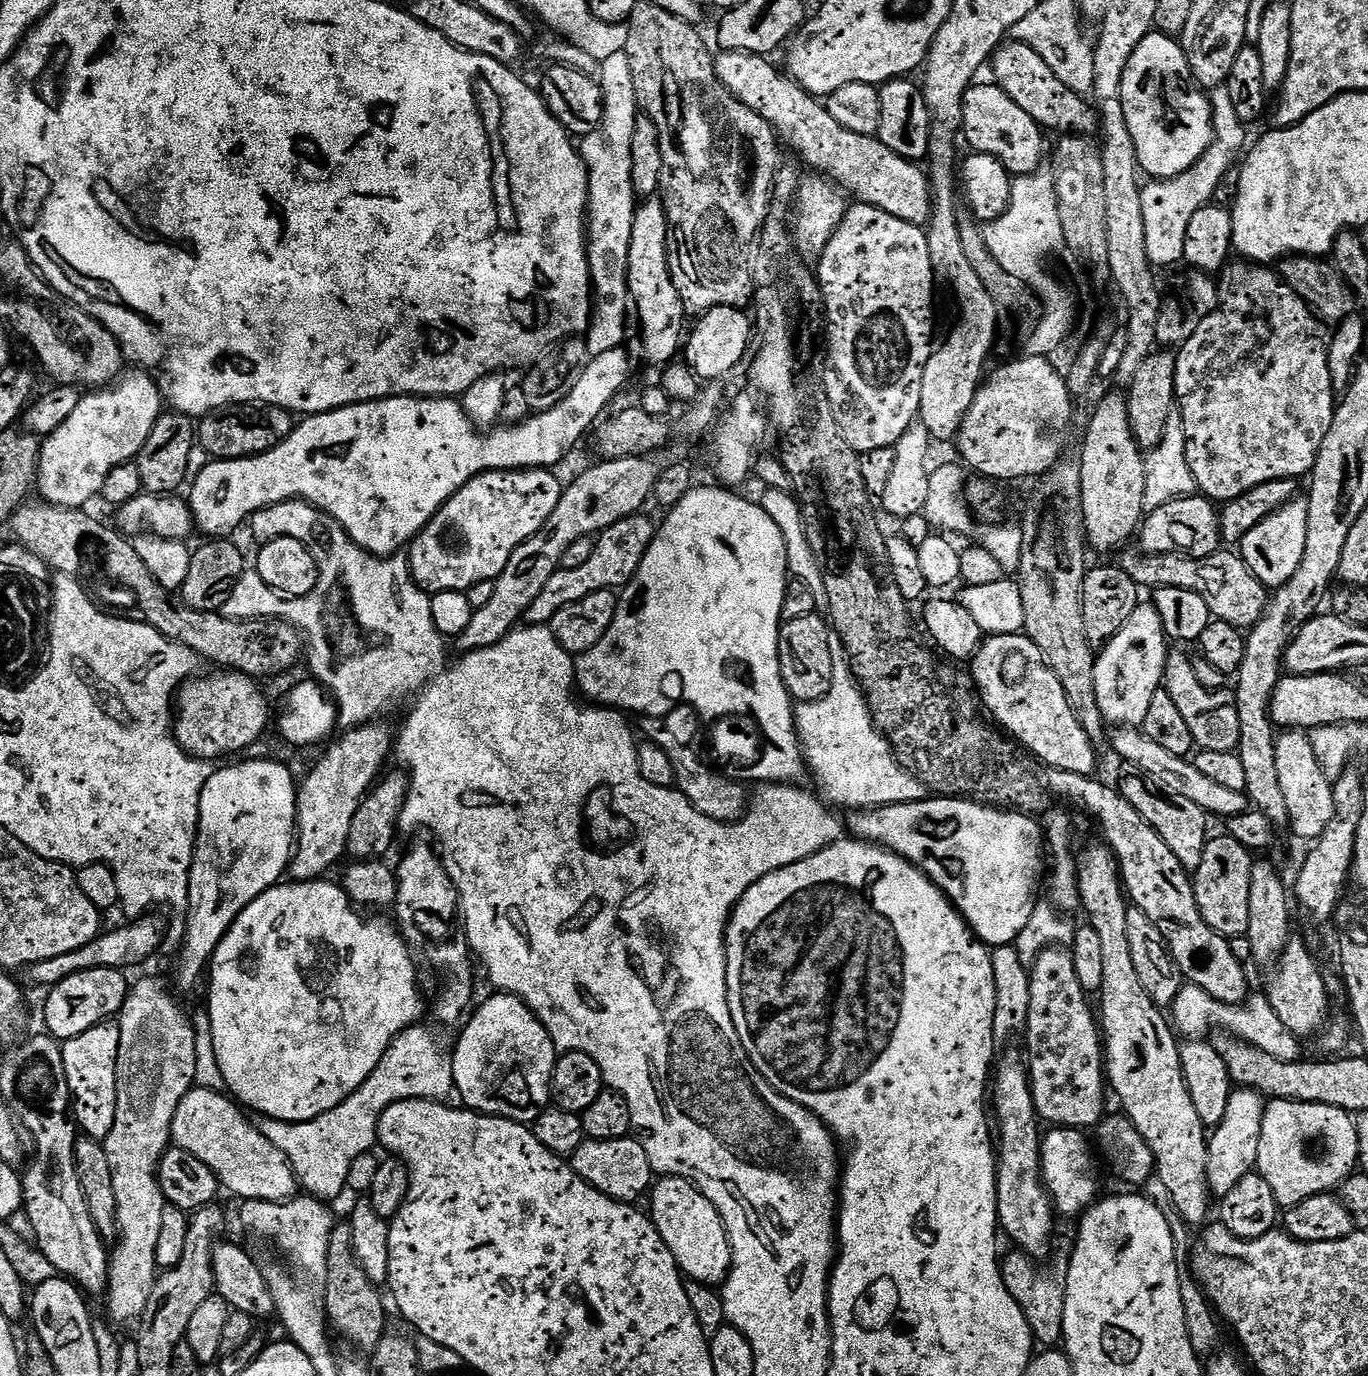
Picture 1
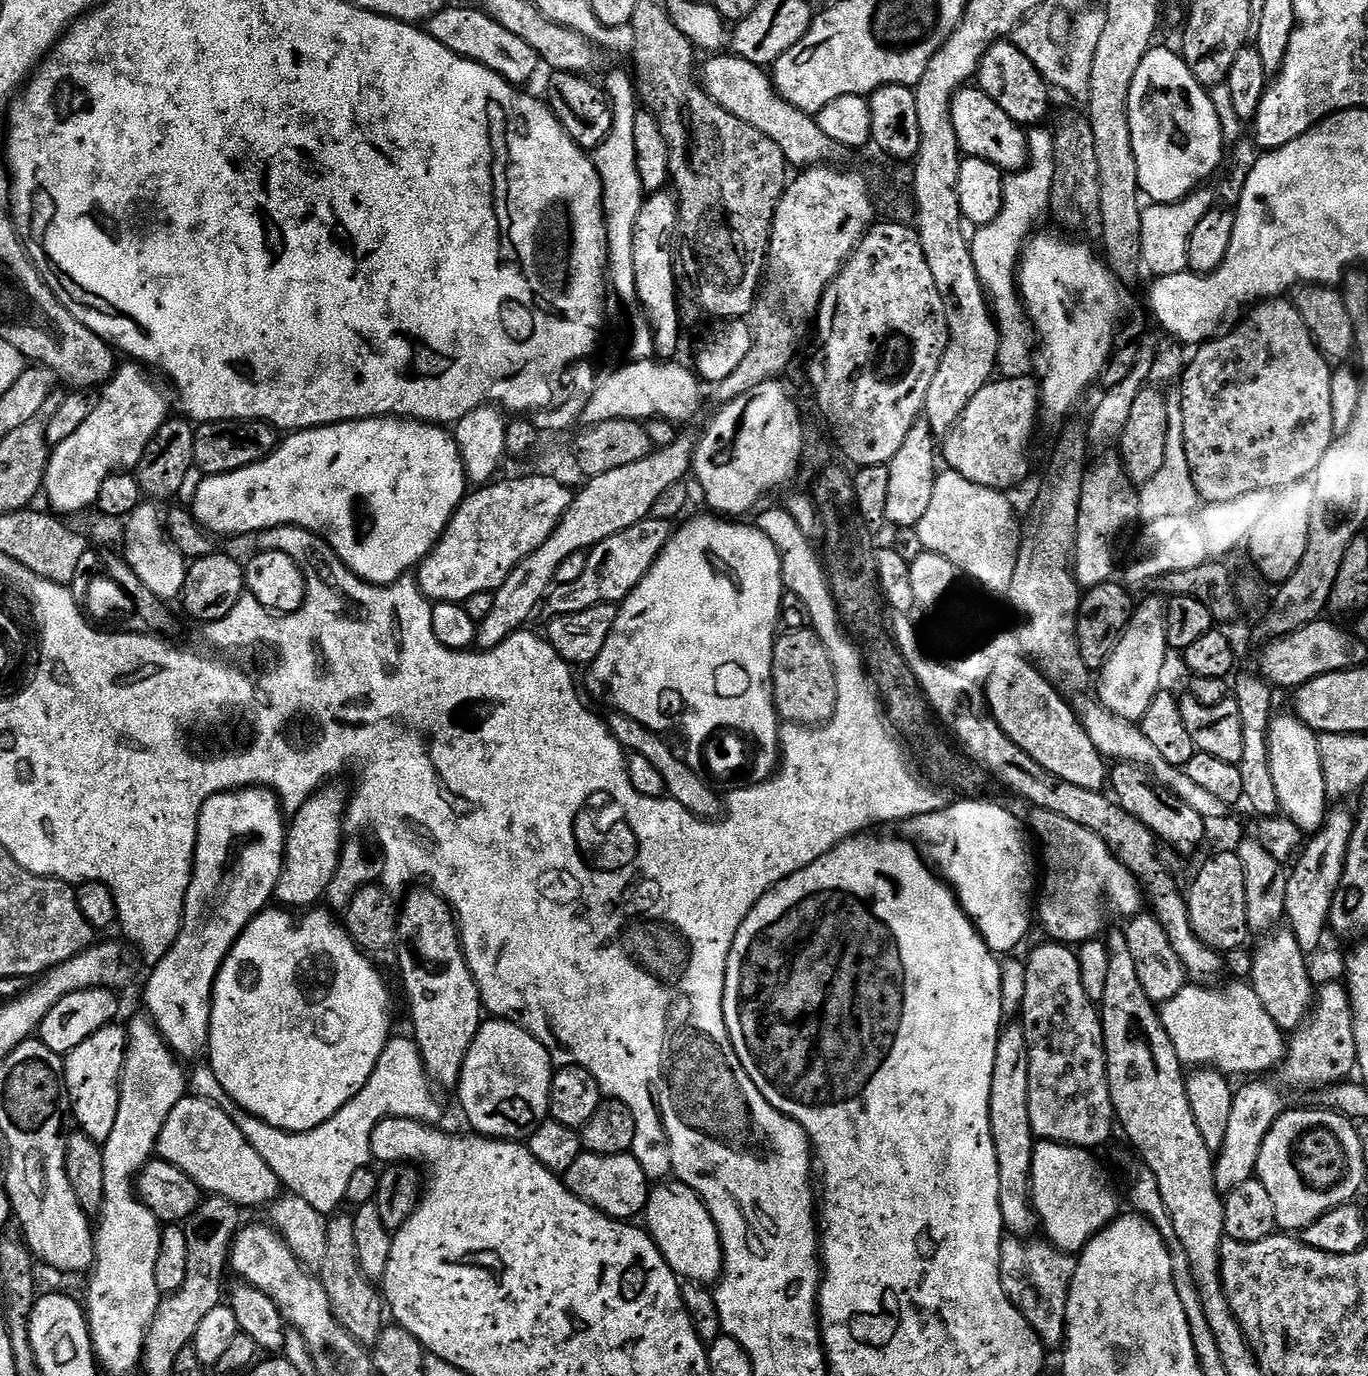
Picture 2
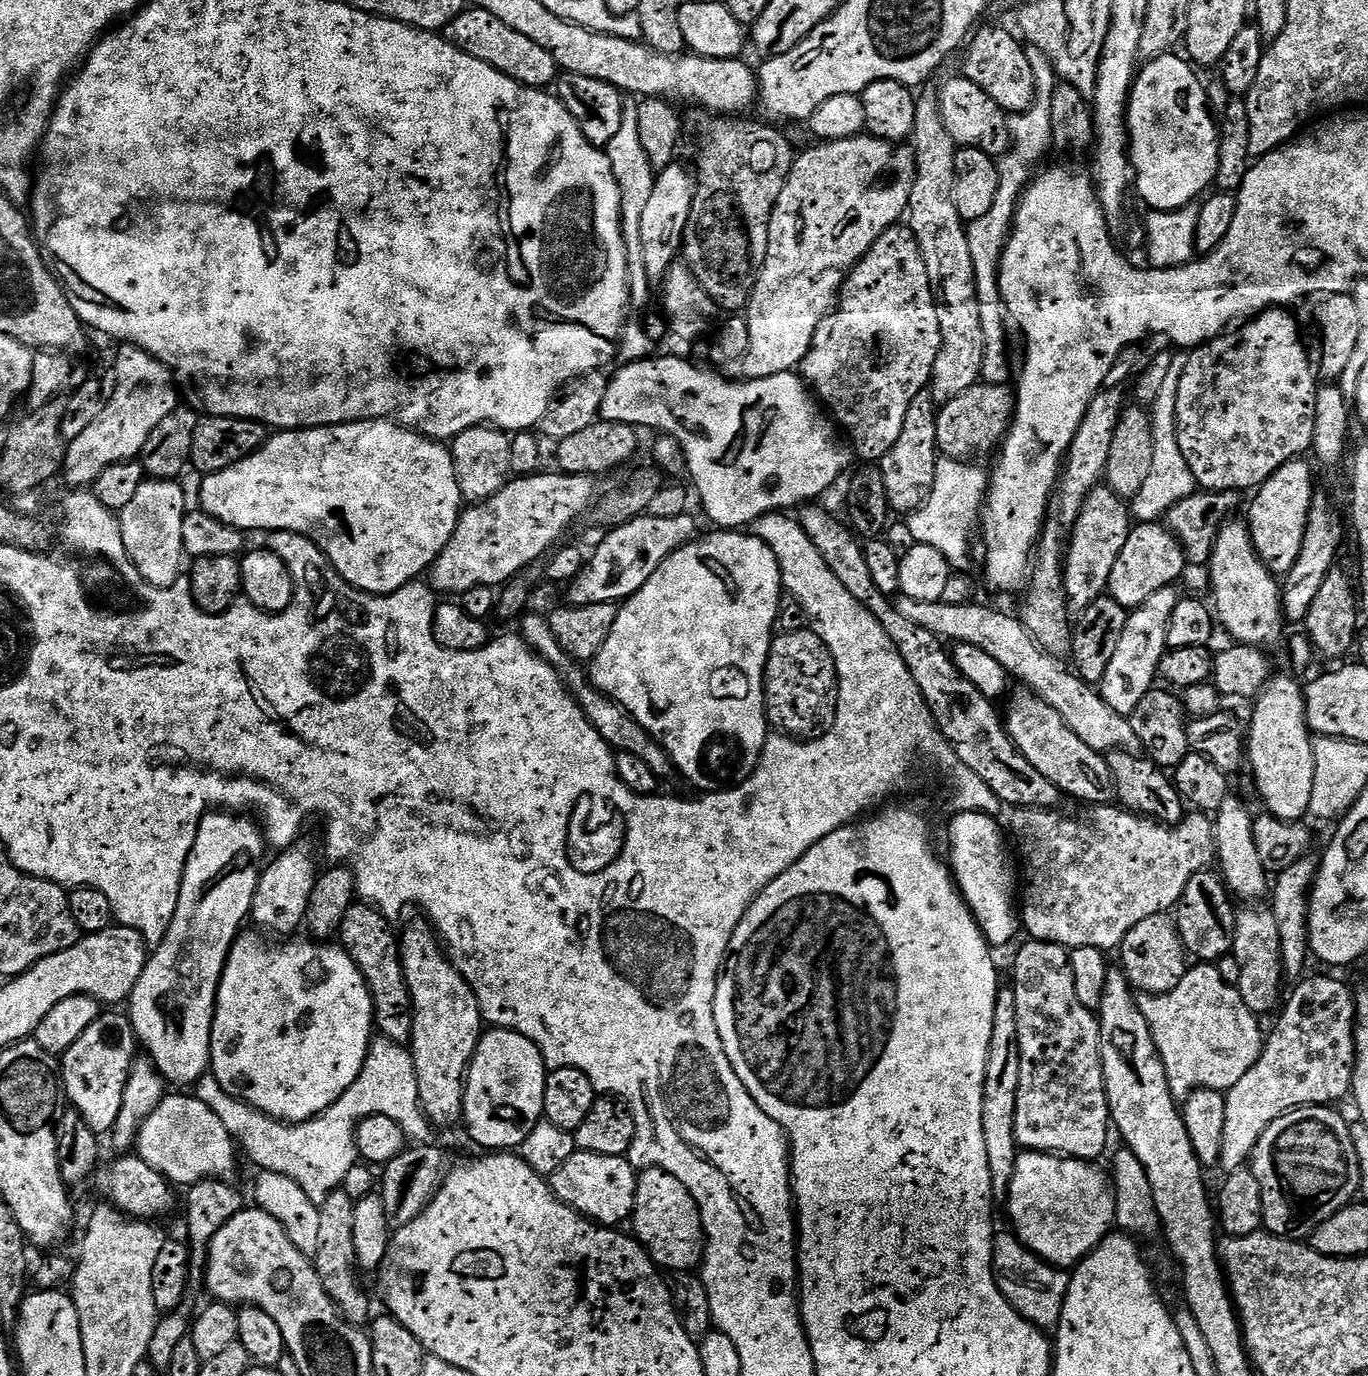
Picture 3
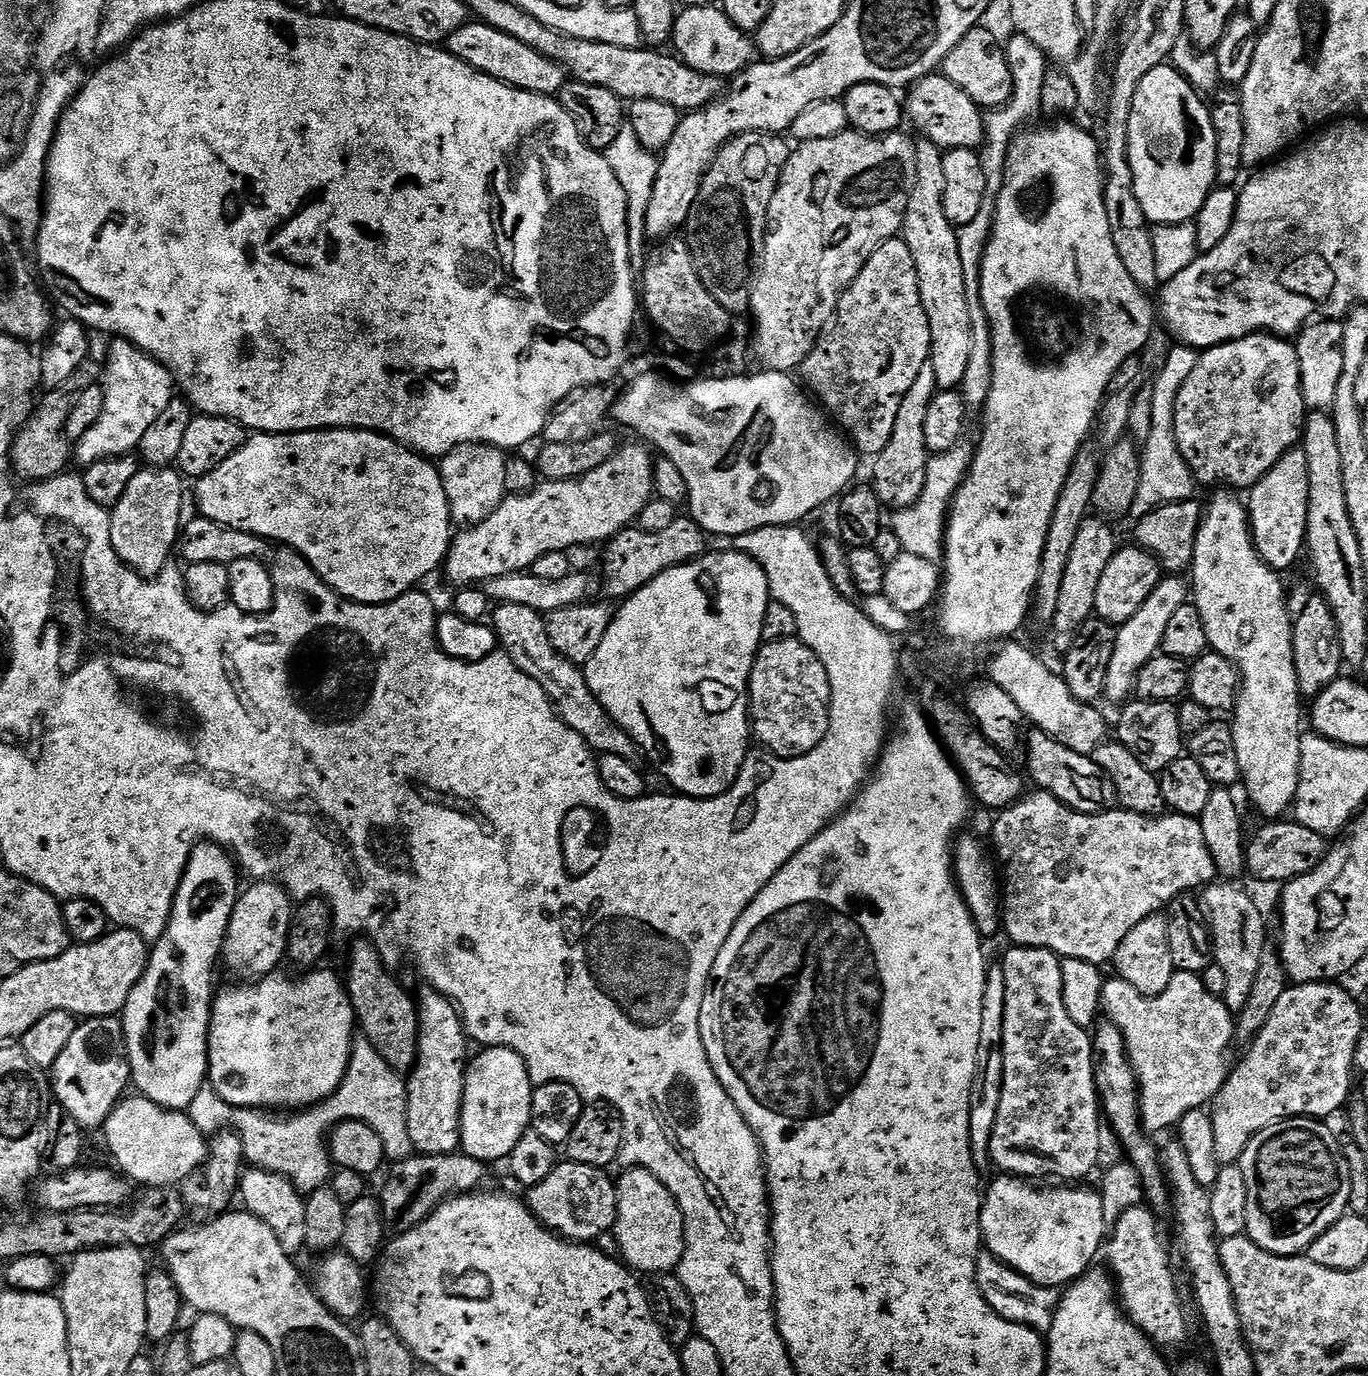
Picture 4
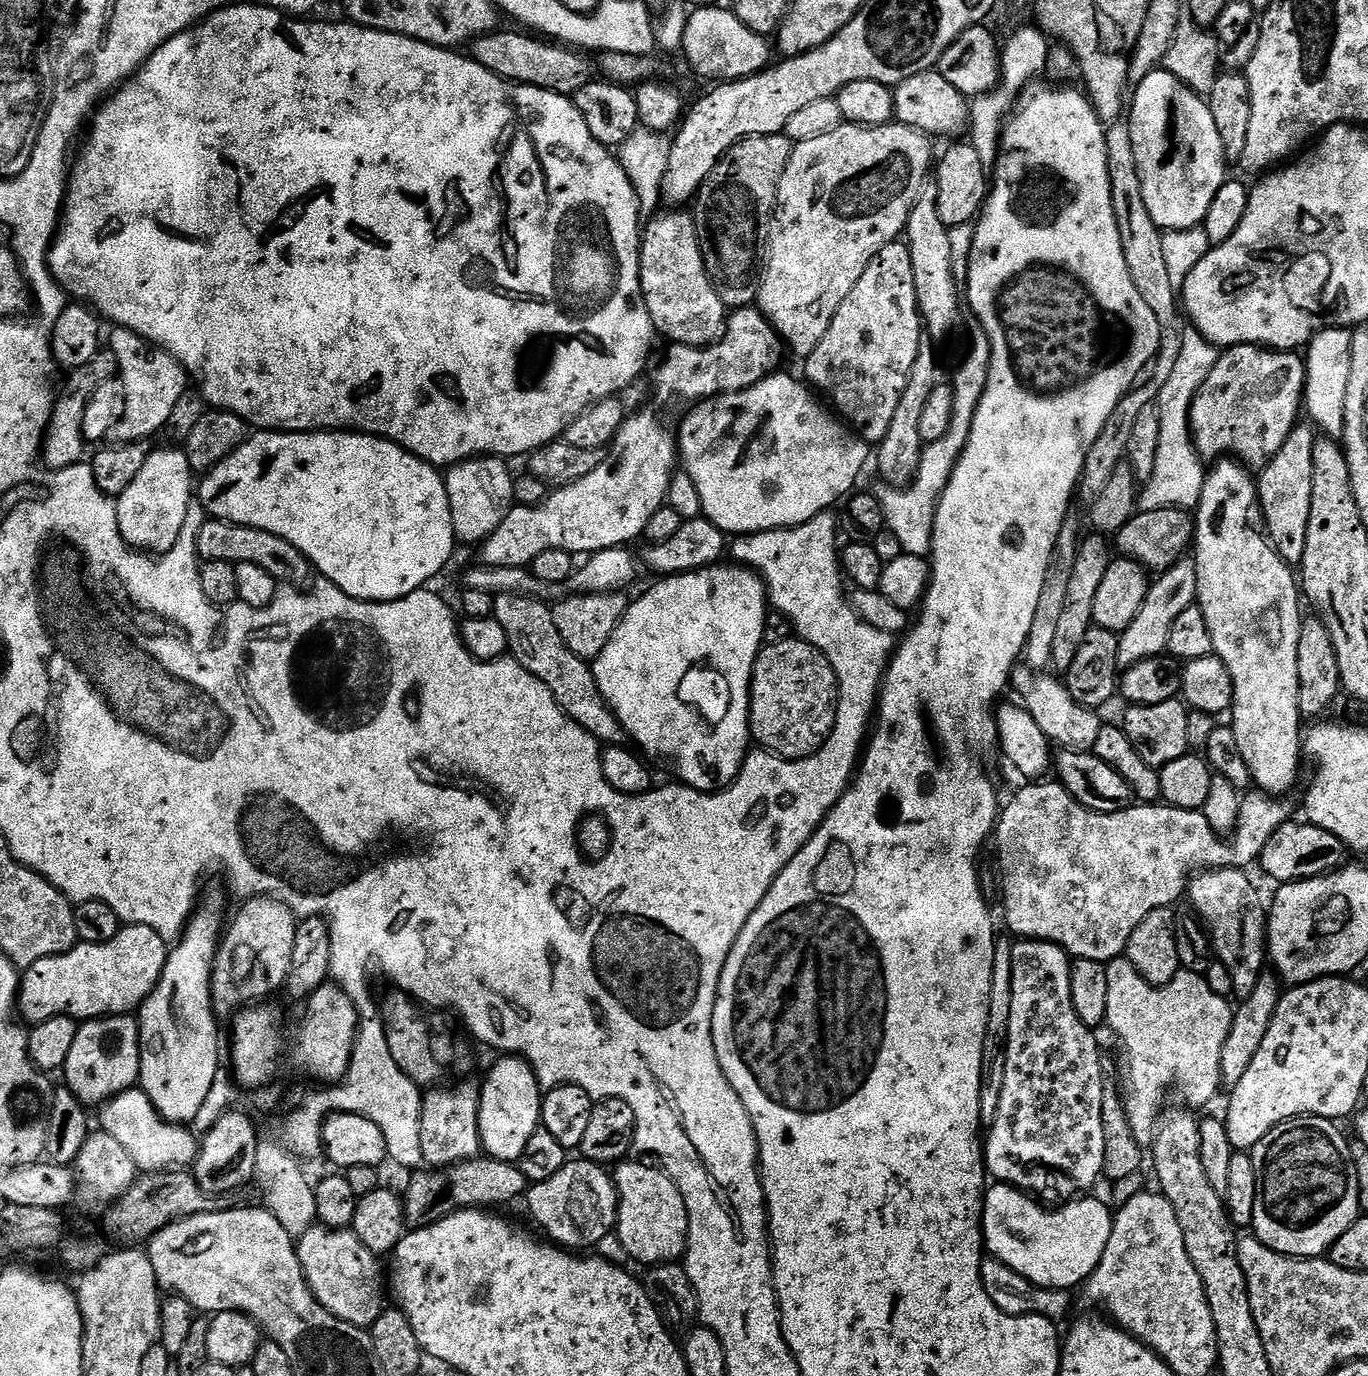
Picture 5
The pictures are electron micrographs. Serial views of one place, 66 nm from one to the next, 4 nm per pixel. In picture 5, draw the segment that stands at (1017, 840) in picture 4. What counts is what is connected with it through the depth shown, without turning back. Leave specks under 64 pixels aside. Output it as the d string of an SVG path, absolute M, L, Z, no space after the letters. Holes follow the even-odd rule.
M1053 782L1053 784L1046 783L1025 783L1025 788L1018 789L1016 797L1005 808L1003 805L998 812L998 819L994 829L994 844L996 840L996 856L1000 859L1000 888L1004 891L1004 920L1008 923L1009 930L1007 929L1007 931L1013 937L1025 940L1044 940L1048 944L1056 944L1059 948L1064 949L1069 957L1081 960L1107 962L1121 959L1128 951L1130 934L1134 934L1134 930L1138 930L1142 918L1146 918L1146 914L1150 914L1159 908L1173 907L1177 903L1175 900L1180 895L1181 897L1185 895L1186 889L1189 886L1190 874L1197 874L1205 869L1250 869L1251 864L1253 867L1259 861L1262 850L1266 850L1266 842L1270 842L1270 837L1274 835L1274 830L1278 830L1278 826L1289 823L1293 819L1292 808L1284 801L1287 799L1277 798L1275 795L1259 790L1249 791L1240 802L1240 817L1236 823L1236 831L1231 833L1230 836L1232 844L1227 844L1224 841L1227 839L1221 833L1215 832L1210 826L1210 822L1206 822L1203 811L1182 810L1181 808L1171 807L1163 802L1154 804L1140 802L1131 808L1123 808L1121 812L1095 812L1079 804L1064 789L1063 784L1059 782Z

